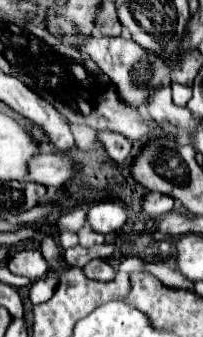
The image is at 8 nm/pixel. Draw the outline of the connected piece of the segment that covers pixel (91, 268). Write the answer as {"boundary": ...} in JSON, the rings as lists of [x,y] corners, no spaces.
{"boundary":[[[90,260],[86,266],[83,267],[84,274],[89,279],[96,279],[103,282],[114,280],[116,272],[110,264],[102,264],[102,260]]]}

